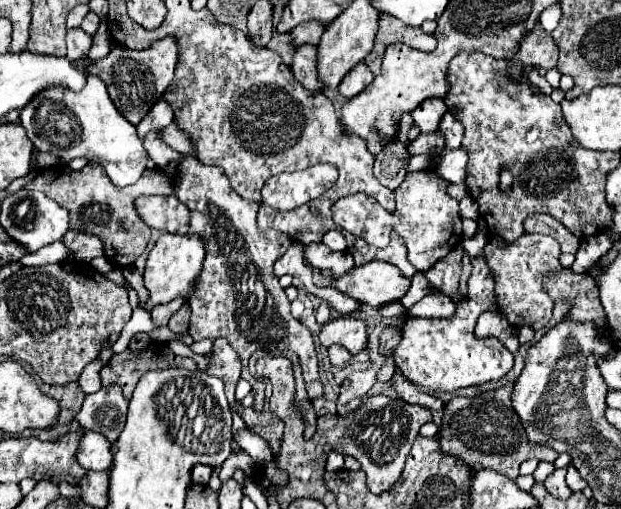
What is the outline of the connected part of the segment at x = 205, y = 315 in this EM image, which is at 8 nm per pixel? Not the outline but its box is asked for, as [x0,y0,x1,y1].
[175,155,323,411]

